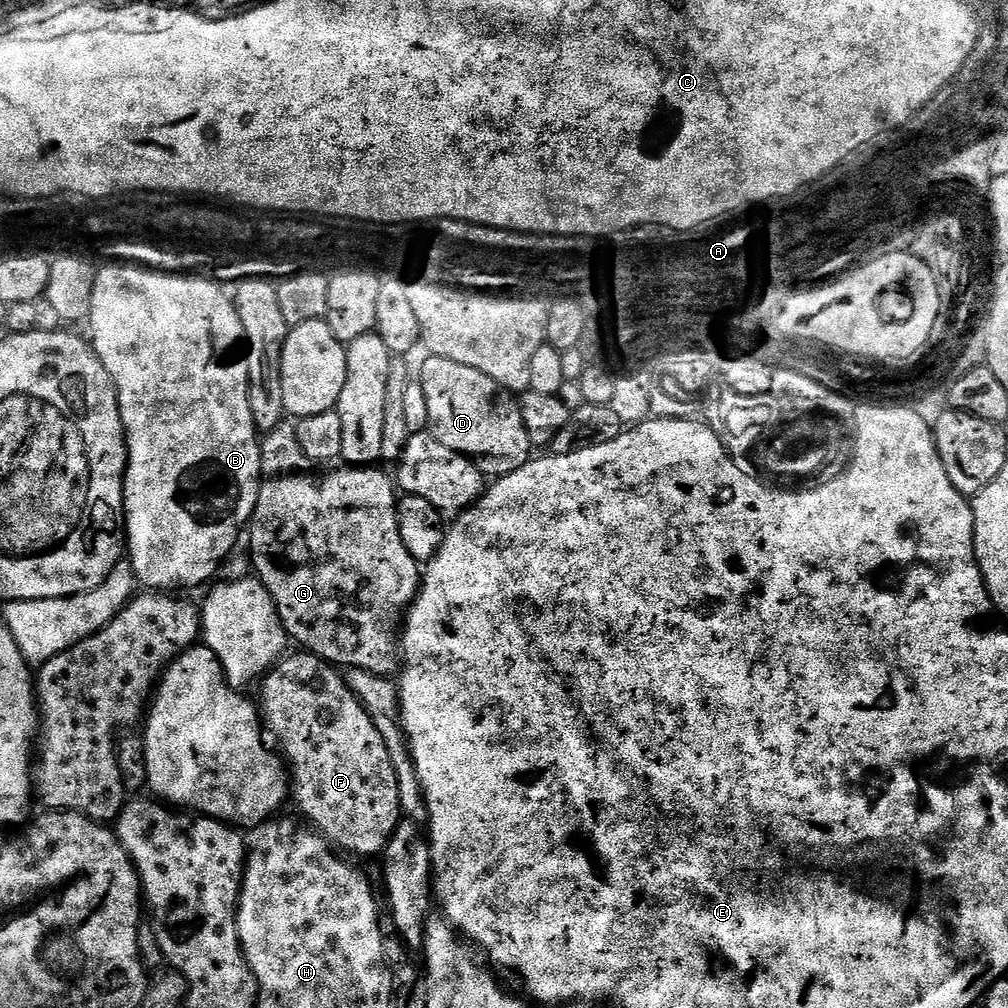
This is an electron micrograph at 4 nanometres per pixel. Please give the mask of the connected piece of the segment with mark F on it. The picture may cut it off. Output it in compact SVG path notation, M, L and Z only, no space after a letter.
M300 650L297 653L297 656L285 655L263 677L262 683L259 685L259 688L261 687L260 700L258 699L258 708L262 713L263 723L266 725L267 731L269 728L280 739L280 744L284 747L284 752L282 751L283 759L290 765L291 799L293 801L296 799L297 806L304 811L305 817L303 816L303 819L313 829L323 833L337 849L343 850L345 853L353 852L356 856L379 857L384 849L388 847L388 840L394 834L394 830L402 819L399 804L398 778L395 777L394 766L391 765L389 751L386 750L386 742L384 741L381 725L377 721L376 724L372 721L371 714L360 705L359 698L348 689L347 682L339 676L341 673L333 665L329 664L327 660L321 660L319 656L312 655L310 652Z

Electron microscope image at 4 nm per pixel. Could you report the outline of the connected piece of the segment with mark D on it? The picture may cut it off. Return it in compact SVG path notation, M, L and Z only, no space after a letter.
M431 356L426 366L419 368L419 384L426 394L428 428L432 436L450 446L458 454L475 464L479 472L488 478L514 474L533 459L534 445L526 434L519 403L513 393L500 387L494 378L462 366L462 362L450 362L450 358Z

